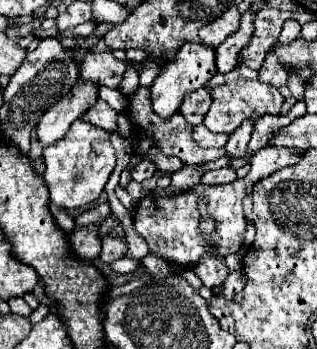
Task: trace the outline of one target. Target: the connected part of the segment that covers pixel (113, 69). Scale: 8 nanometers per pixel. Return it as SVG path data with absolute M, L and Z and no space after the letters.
M108 50L106 52L88 52L82 62L80 76L82 76L82 80L94 80L94 82L100 82L102 86L118 90L128 64L134 66L134 70L142 70L142 62L116 60L112 56L112 52L108 52Z

